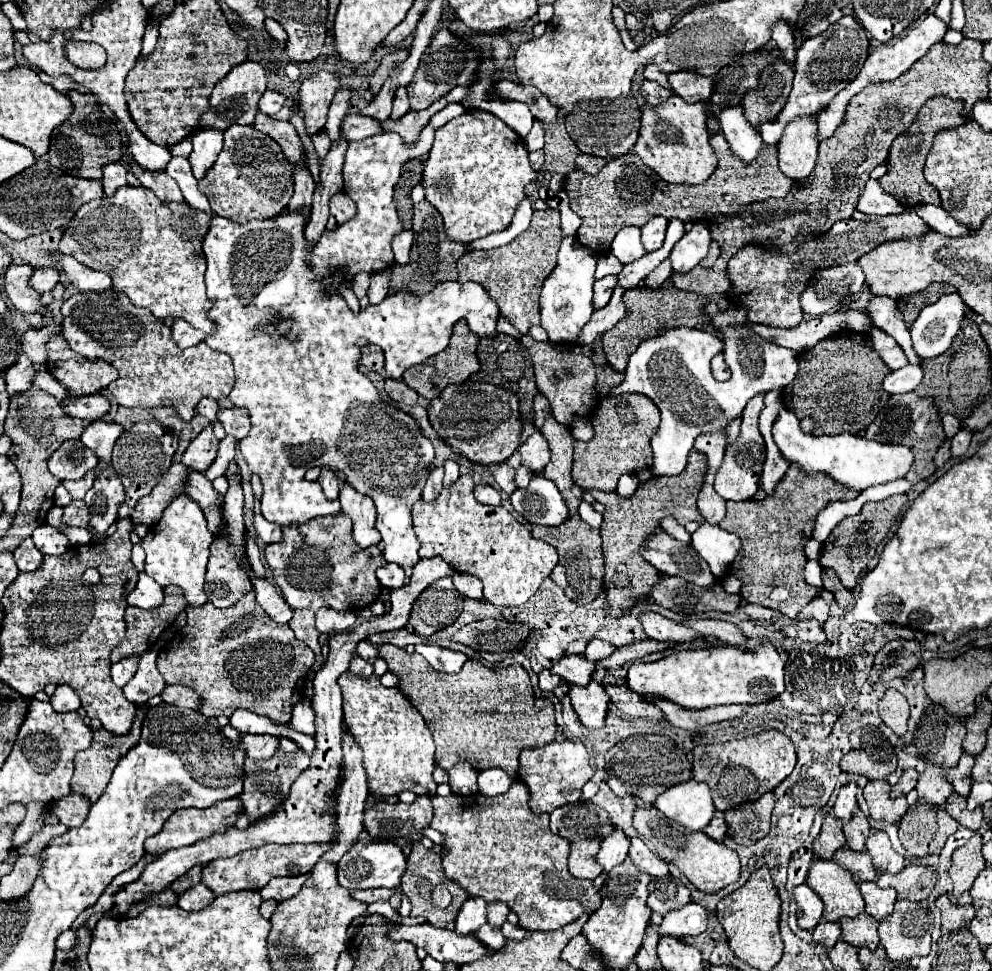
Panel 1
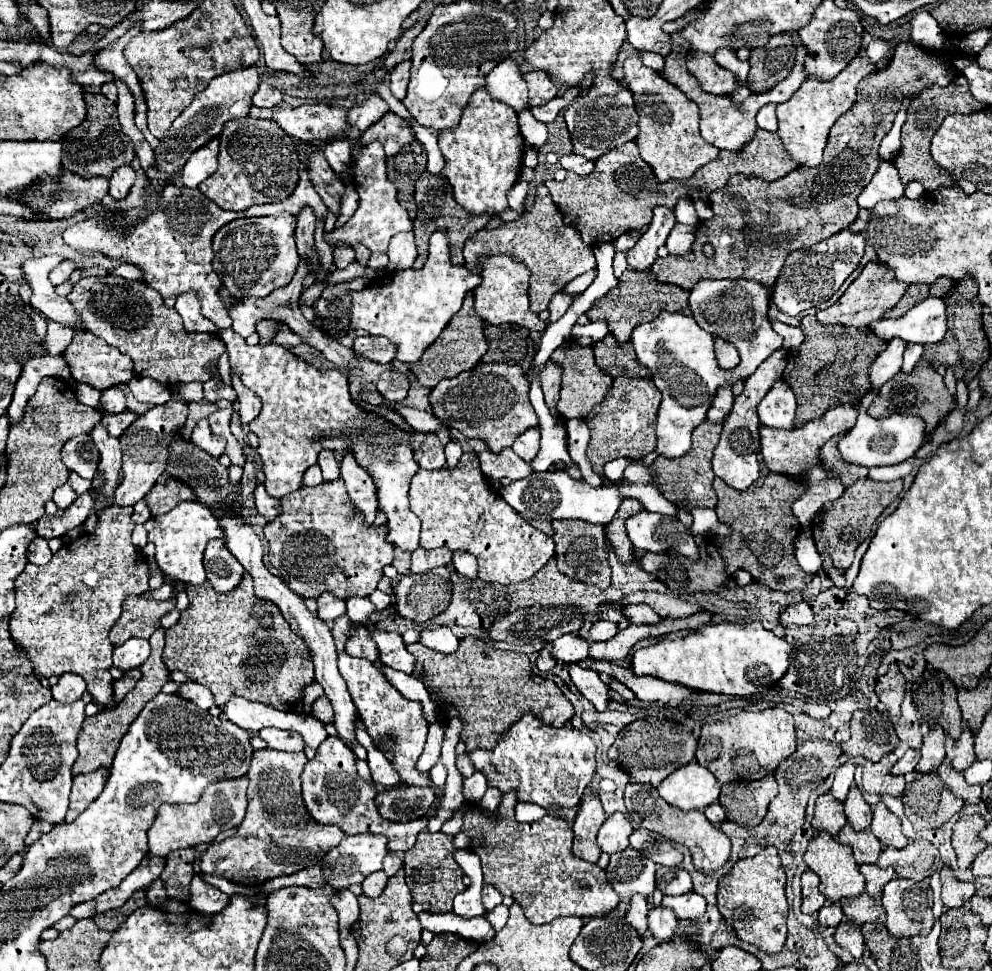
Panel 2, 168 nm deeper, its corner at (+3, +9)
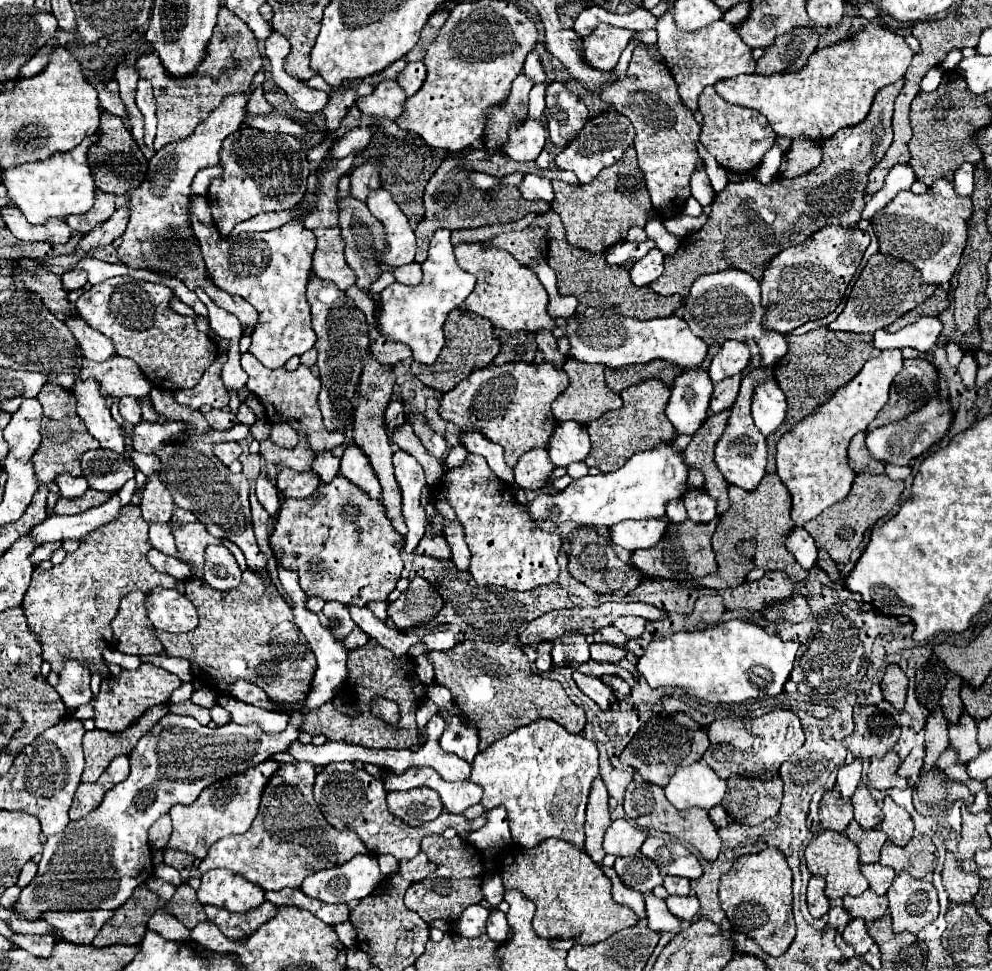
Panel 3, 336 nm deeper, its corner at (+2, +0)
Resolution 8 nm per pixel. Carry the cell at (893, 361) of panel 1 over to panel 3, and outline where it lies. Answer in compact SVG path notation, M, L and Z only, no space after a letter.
M899 349L883 351L879 357L869 359L863 365L863 369L849 383L841 385L841 389L835 391L833 399L823 403L813 415L807 415L805 419L801 419L801 423L797 423L793 429L789 429L777 441L777 475L781 477L781 481L785 483L785 487L791 493L791 501L793 501L791 519L797 527L803 527L809 519L815 519L823 509L831 507L833 503L843 501L849 495L851 483L853 483L853 477L855 477L855 473L853 473L853 469L849 467L849 461L847 461L849 441L855 433L865 431L867 425L877 417L881 407L887 403L889 385L901 369L903 369L903 355L901 355Z

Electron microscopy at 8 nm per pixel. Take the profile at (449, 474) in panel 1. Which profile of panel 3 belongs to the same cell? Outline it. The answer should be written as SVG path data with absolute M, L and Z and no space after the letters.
M455 445L455 447L447 453L447 457L445 457L445 465L447 465L449 469L461 467L463 461L465 461L465 457L467 457L467 449L465 449L463 445Z

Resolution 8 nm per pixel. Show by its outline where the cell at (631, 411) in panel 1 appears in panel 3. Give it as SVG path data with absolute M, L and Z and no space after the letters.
M647 379L639 385L633 385L621 391L623 407L617 411L609 411L597 421L587 425L591 435L591 453L585 463L589 467L597 467L601 473L615 471L625 465L625 461L637 451L649 451L657 447L661 441L669 441L675 437L673 425L665 415L665 405L671 397L671 389L659 379Z

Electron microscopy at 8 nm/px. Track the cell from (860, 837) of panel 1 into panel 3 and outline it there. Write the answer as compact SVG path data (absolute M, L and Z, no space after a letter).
M861 783L857 787L851 801L853 801L853 807L855 807L855 819L859 821L859 825L863 829L879 827L879 823L883 819L883 811L881 811L881 805L871 797L869 787L865 783Z

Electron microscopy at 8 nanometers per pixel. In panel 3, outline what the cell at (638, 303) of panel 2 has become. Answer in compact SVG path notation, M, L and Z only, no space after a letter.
M549 211L545 215L537 215L533 225L541 227L547 231L547 239L549 239L549 253L547 253L547 263L549 267L553 267L557 271L557 285L559 285L559 291L561 295L573 295L577 297L579 305L577 305L577 313L584 313L588 307L611 307L611 309L617 309L617 313L621 315L629 315L629 317L637 317L637 319L655 319L655 317L669 317L675 313L677 307L681 307L681 297L679 295L673 295L673 297L663 297L663 295L657 295L651 287L635 287L629 279L629 271L625 267L611 267L605 259L603 259L603 253L589 253L581 247L573 247L567 243L565 239L565 233L563 233L563 223L559 219L559 215L555 211Z

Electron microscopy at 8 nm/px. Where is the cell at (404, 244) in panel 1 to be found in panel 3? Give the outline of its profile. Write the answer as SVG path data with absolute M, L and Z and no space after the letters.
M415 261L409 263L409 265L395 267L393 273L395 273L397 281L403 283L403 285L417 285L417 283L421 283L421 279L423 279L423 275L421 275L421 265L415 263Z

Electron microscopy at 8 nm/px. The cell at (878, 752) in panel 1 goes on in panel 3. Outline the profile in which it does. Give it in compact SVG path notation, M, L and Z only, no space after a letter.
M875 705L855 707L853 711L855 731L845 739L845 747L859 759L881 757L893 749L899 739L899 725L893 715L881 711Z

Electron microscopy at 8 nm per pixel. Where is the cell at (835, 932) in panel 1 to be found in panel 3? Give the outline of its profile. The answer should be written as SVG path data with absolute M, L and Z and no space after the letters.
M831 907L829 913L827 913L827 923L837 929L837 931L843 931L843 927L851 921L849 913L843 909L843 907Z

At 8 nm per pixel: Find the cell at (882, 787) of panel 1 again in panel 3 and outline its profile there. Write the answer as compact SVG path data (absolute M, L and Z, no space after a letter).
M893 749L889 753L885 753L881 759L873 757L871 765L869 765L869 773L867 773L869 785L875 787L875 789L881 789L881 791L891 789L891 787L905 789L907 787L907 779L897 775L897 767L899 765L901 765L901 759Z

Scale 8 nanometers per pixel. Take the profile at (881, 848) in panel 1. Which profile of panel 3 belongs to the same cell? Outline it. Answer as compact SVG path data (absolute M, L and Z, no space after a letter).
M885 797L883 813L885 813L885 819L881 823L881 829L887 833L887 837L893 843L897 843L901 847L907 845L911 835L913 835L913 819L911 819L911 815L901 805L897 805L891 797Z

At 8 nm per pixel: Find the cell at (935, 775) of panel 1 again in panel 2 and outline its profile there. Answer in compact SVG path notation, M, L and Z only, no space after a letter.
M940 726L926 734L922 750L920 750L922 758L916 766L916 772L924 772L924 774L938 772L940 764L944 762L944 738L946 738L946 734Z

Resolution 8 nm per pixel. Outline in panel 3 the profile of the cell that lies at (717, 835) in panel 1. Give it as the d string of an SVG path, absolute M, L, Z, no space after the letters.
M721 805L713 807L713 809L709 811L709 817L711 817L711 821L715 823L715 827L727 827L727 823L729 823L729 815L727 815L727 811L725 811Z

